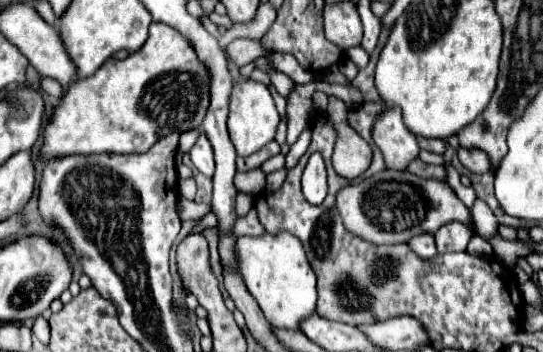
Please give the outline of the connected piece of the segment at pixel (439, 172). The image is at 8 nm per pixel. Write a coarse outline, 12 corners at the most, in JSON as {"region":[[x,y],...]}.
{"region":[[412,161],[410,173],[424,179],[446,181],[446,169]]}

